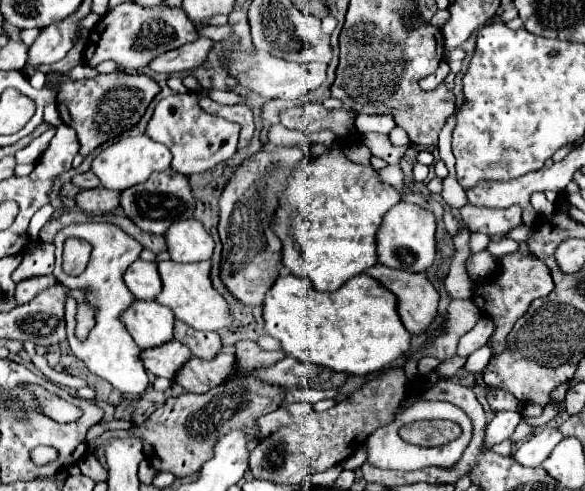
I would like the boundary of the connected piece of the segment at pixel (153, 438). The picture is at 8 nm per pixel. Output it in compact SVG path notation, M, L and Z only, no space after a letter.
M237 341L235 355L239 359L237 377L241 383L225 383L221 389L211 389L205 395L185 393L179 397L169 397L163 407L159 407L143 425L128 430L106 431L89 446L94 452L112 438L139 437L143 441L145 459L157 471L171 471L173 475L195 475L201 465L213 455L213 445L221 433L229 433L233 425L245 425L249 433L249 441L253 441L253 433L257 433L257 417L261 413L271 413L283 403L285 389L277 389L273 385L249 383L251 373L257 365L269 367L269 363L285 357L283 351L263 351L255 341Z

